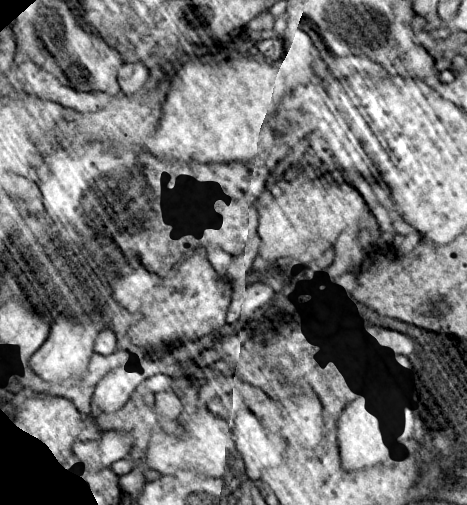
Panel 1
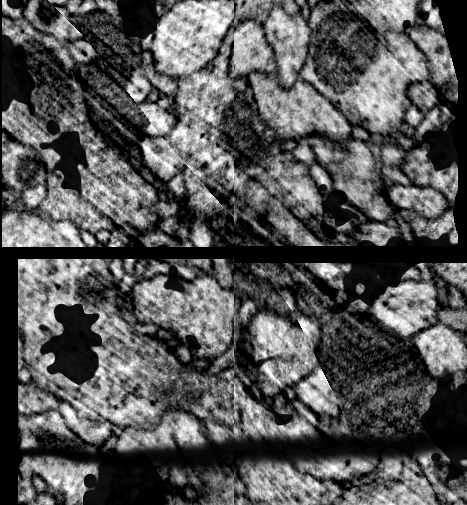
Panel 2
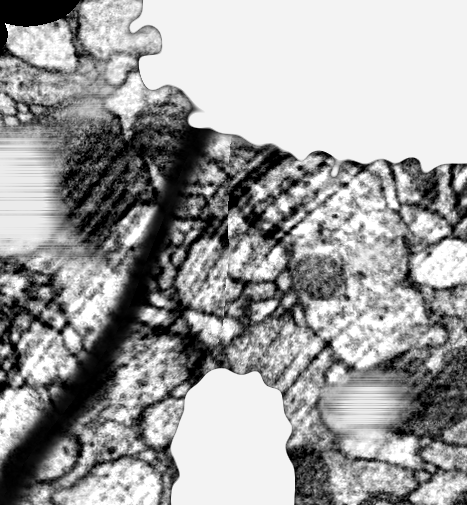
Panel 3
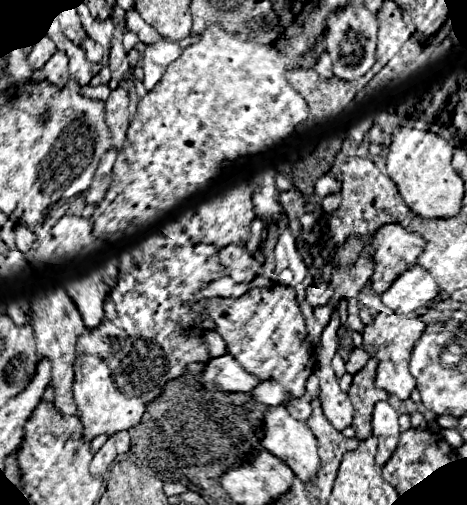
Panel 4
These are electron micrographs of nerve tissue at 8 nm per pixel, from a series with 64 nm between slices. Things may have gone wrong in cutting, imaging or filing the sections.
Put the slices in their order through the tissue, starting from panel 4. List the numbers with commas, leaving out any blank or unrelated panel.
4, 1, 2, 3

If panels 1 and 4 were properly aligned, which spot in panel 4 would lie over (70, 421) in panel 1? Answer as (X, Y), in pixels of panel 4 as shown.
(360, 461)

